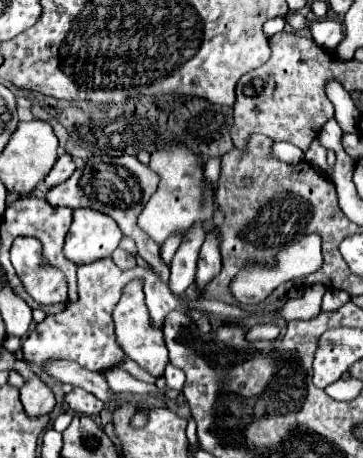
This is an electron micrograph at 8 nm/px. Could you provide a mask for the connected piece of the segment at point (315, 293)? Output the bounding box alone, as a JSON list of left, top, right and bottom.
[282,285,326,321]

